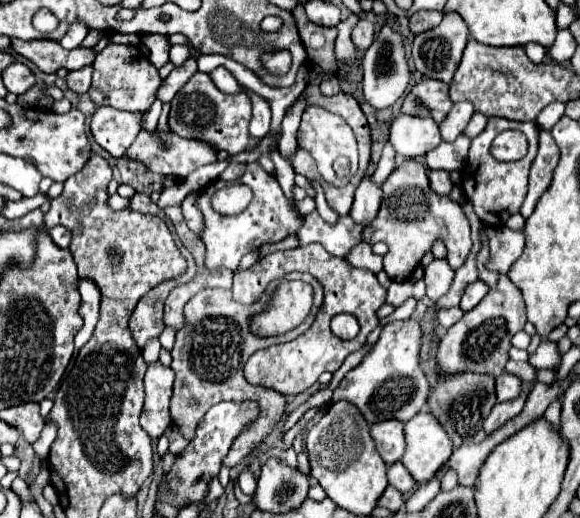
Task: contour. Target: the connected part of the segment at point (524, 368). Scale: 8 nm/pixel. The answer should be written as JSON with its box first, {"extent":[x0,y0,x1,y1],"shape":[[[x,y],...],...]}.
{"extent":[505,360,537,384],"shape":[[[509,360],[505,370],[511,372],[511,374],[517,374],[523,382],[529,382],[529,384],[537,382],[537,368],[533,368],[529,362],[513,362],[513,360]]]}

